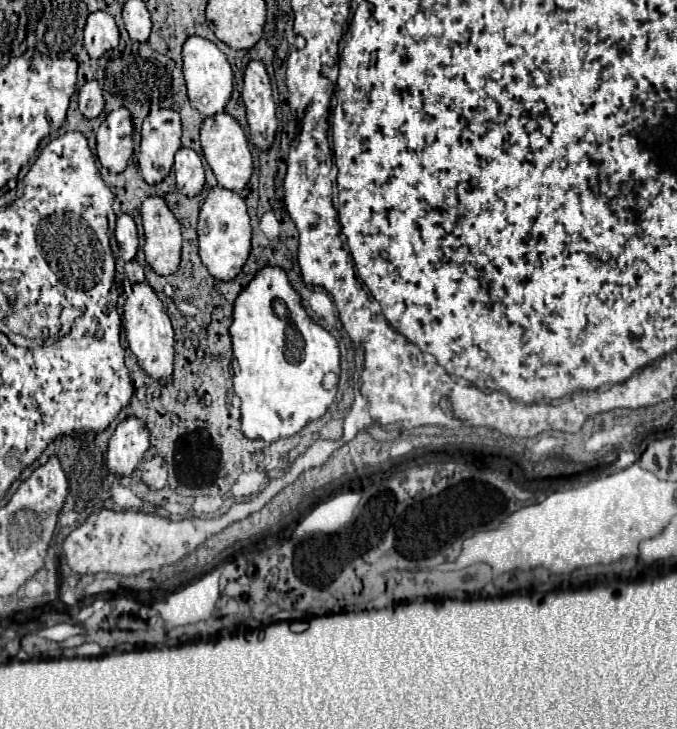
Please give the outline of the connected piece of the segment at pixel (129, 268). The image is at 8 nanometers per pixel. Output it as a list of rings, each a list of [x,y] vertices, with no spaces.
[[[129,261],[129,263],[125,265],[125,275],[129,277],[131,283],[143,283],[143,281],[145,281],[143,267],[141,267],[137,261]]]

